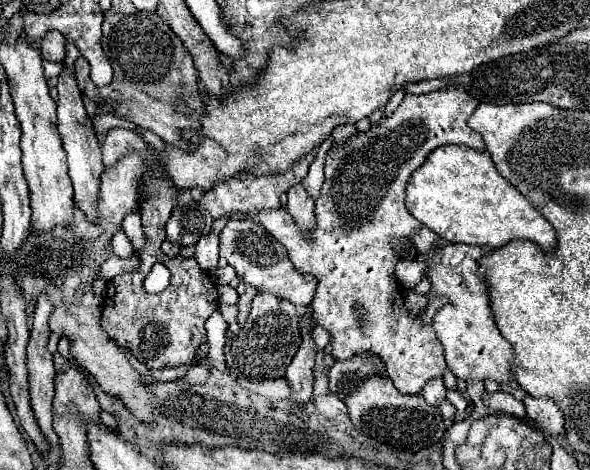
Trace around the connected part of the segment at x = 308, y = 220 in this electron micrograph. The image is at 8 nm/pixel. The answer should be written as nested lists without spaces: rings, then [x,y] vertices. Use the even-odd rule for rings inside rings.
[[[302,182],[290,186],[288,190],[288,212],[302,230],[308,230],[314,224],[314,200],[308,196]]]

